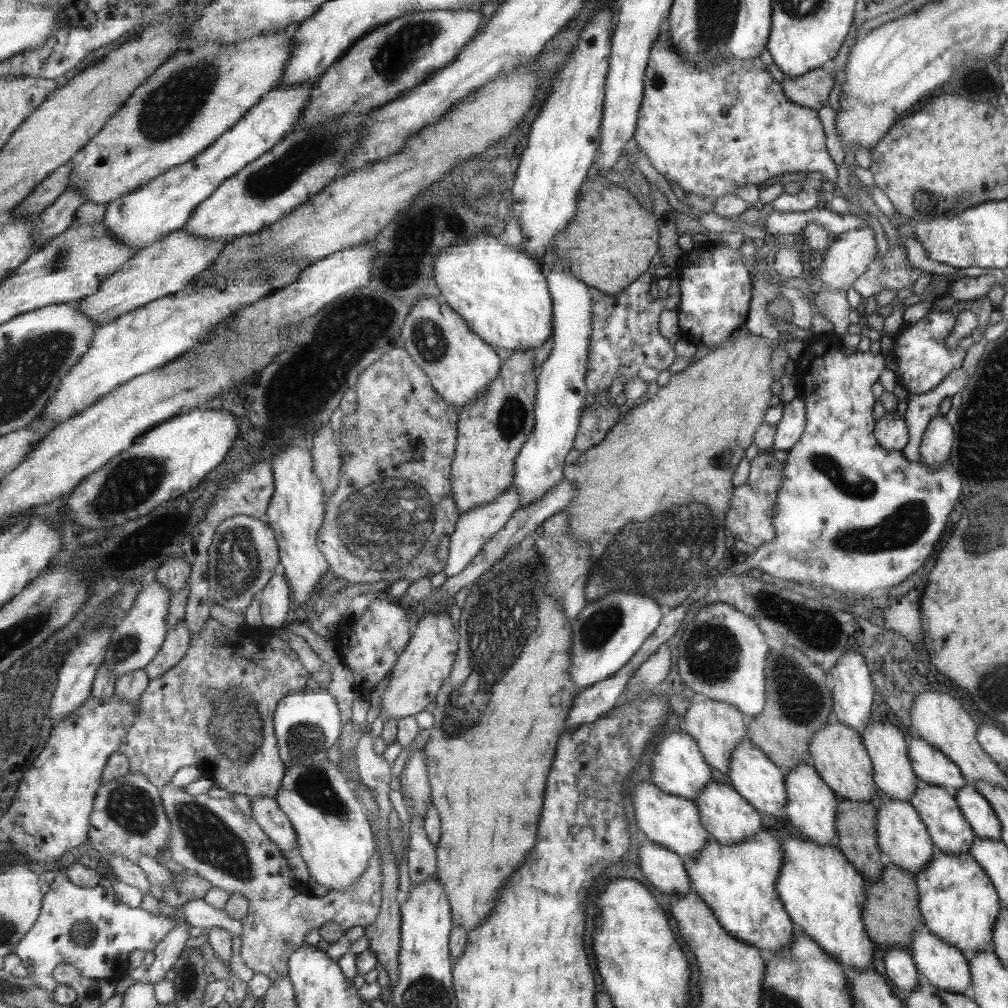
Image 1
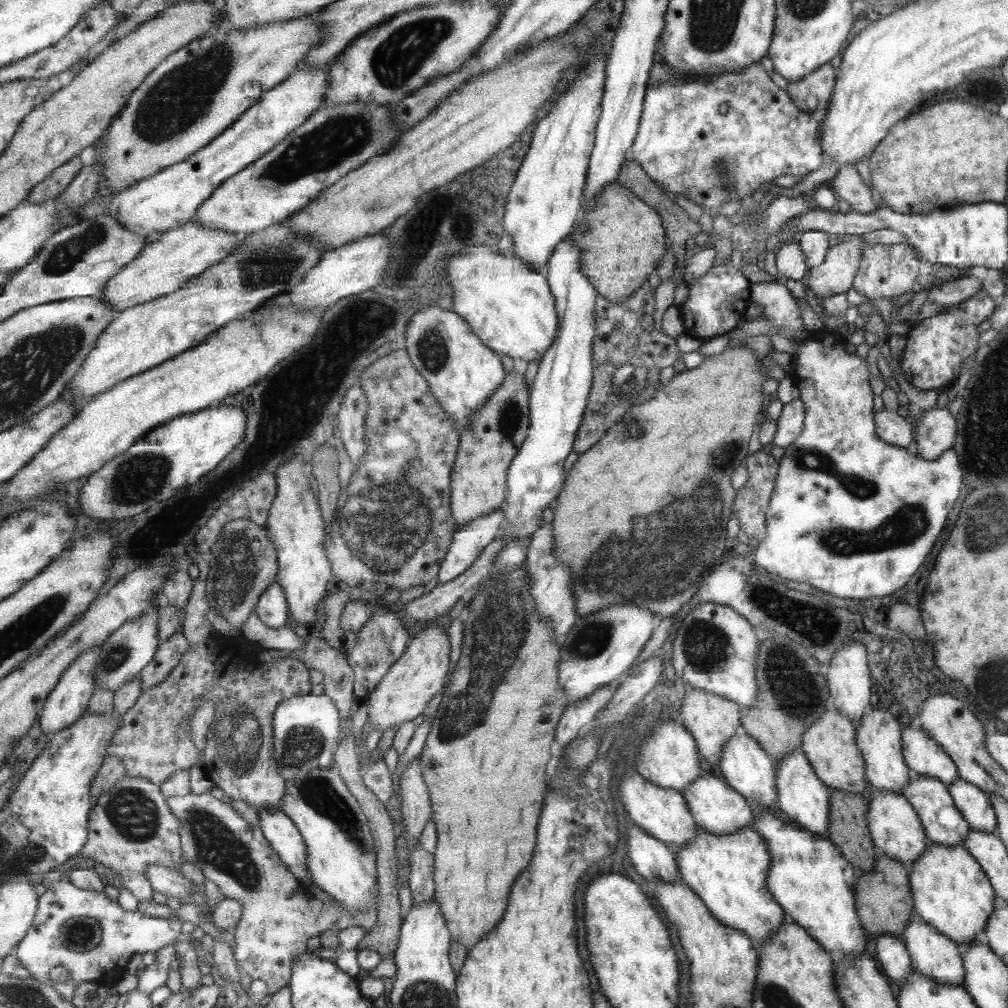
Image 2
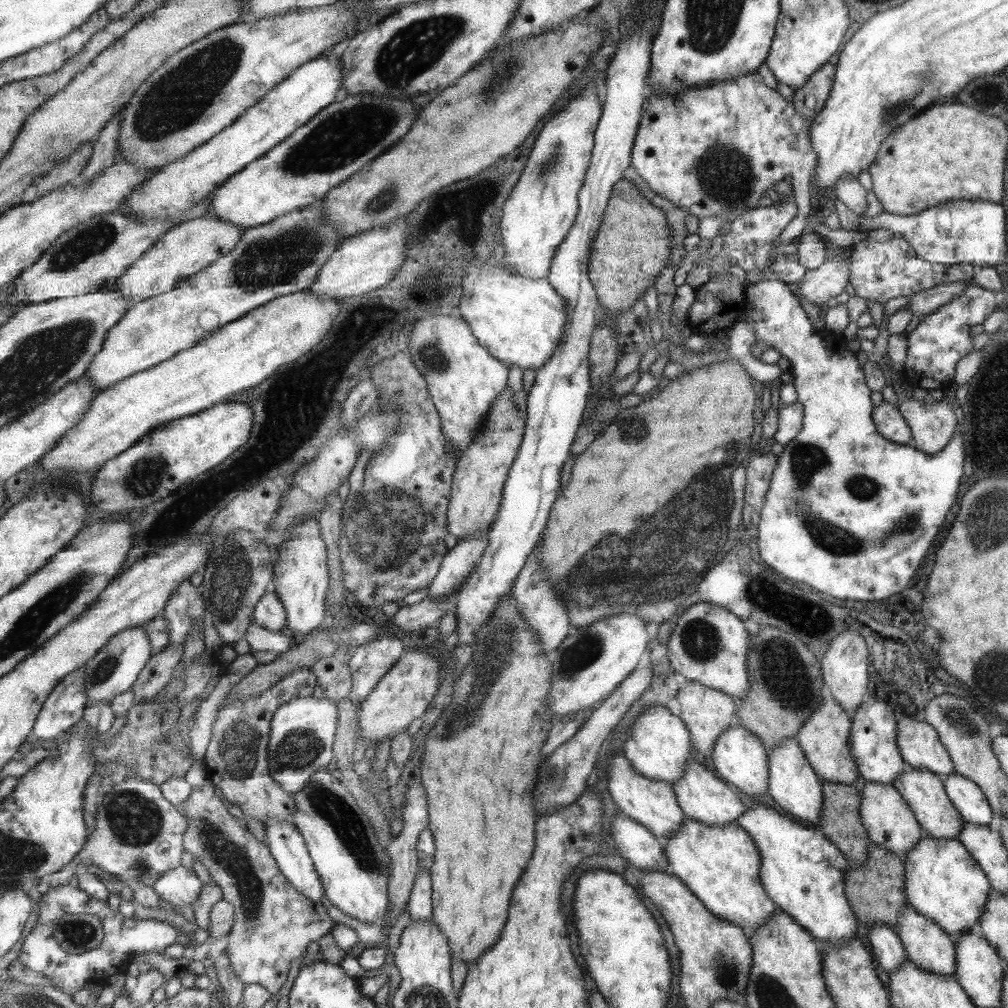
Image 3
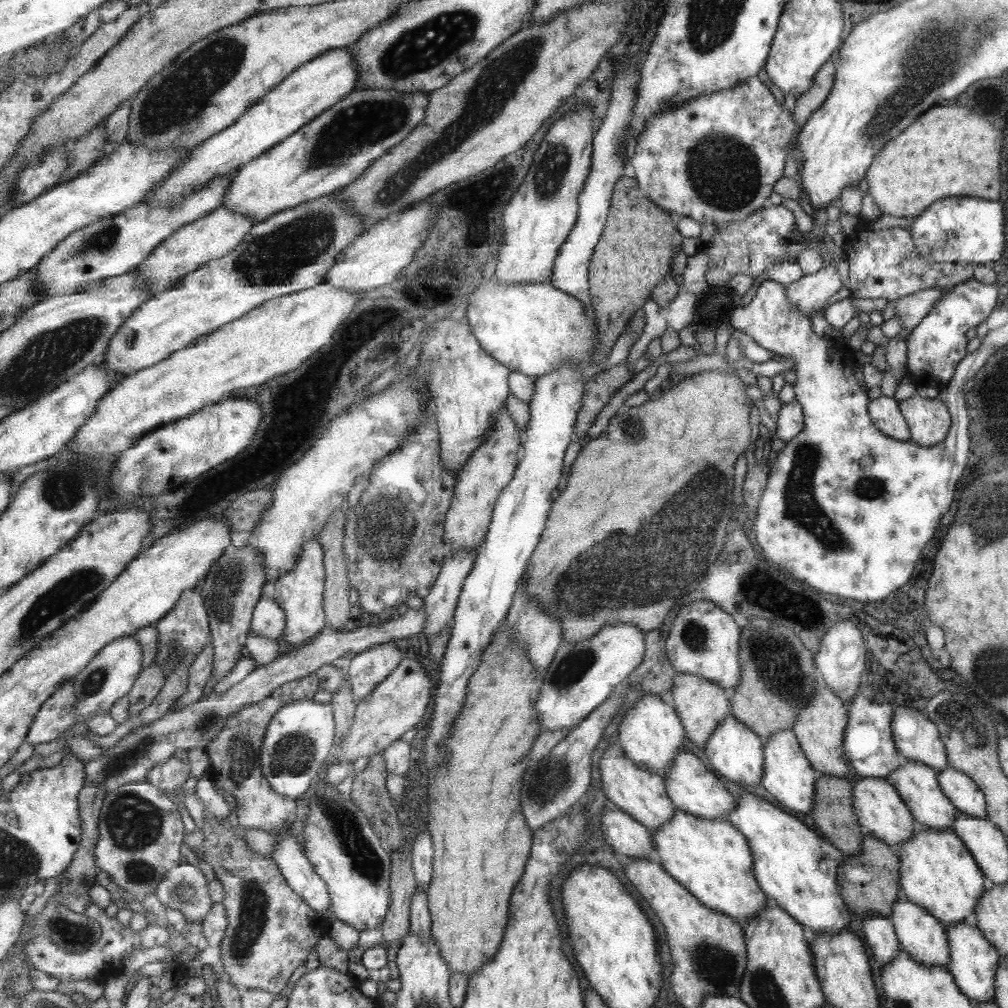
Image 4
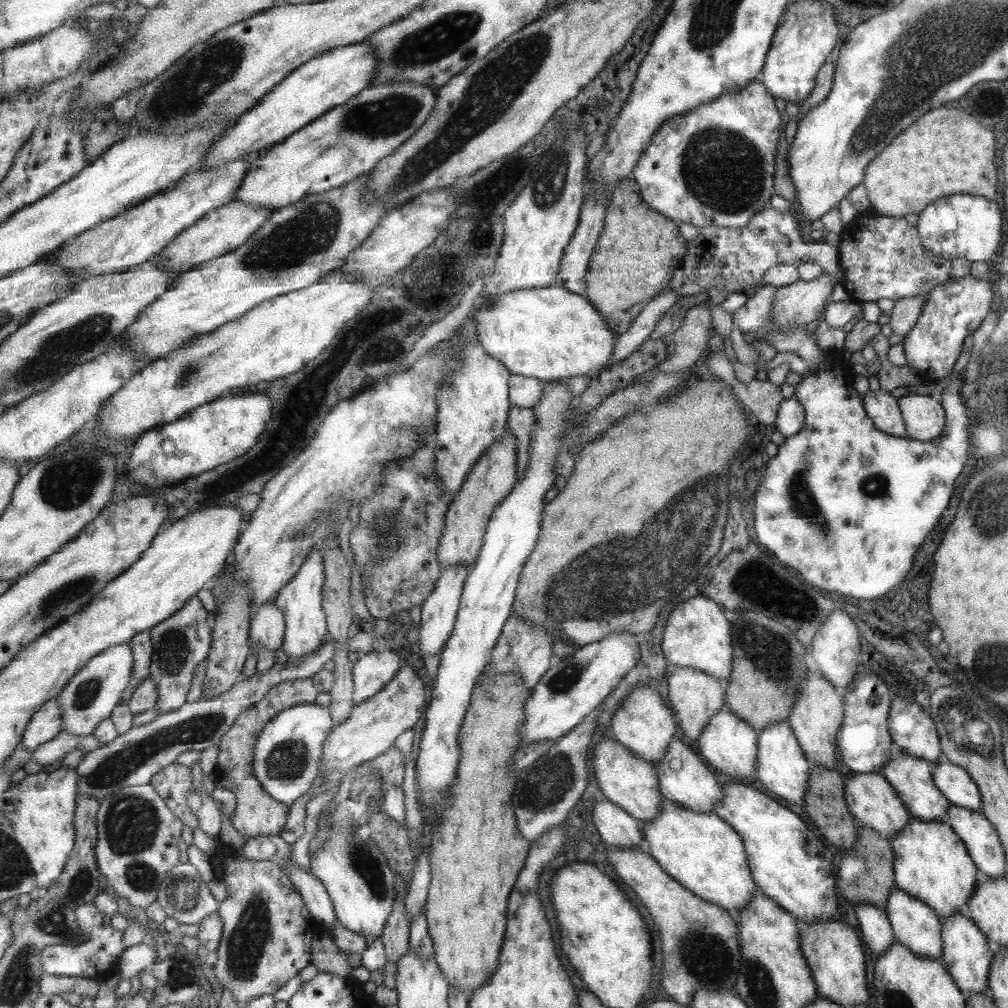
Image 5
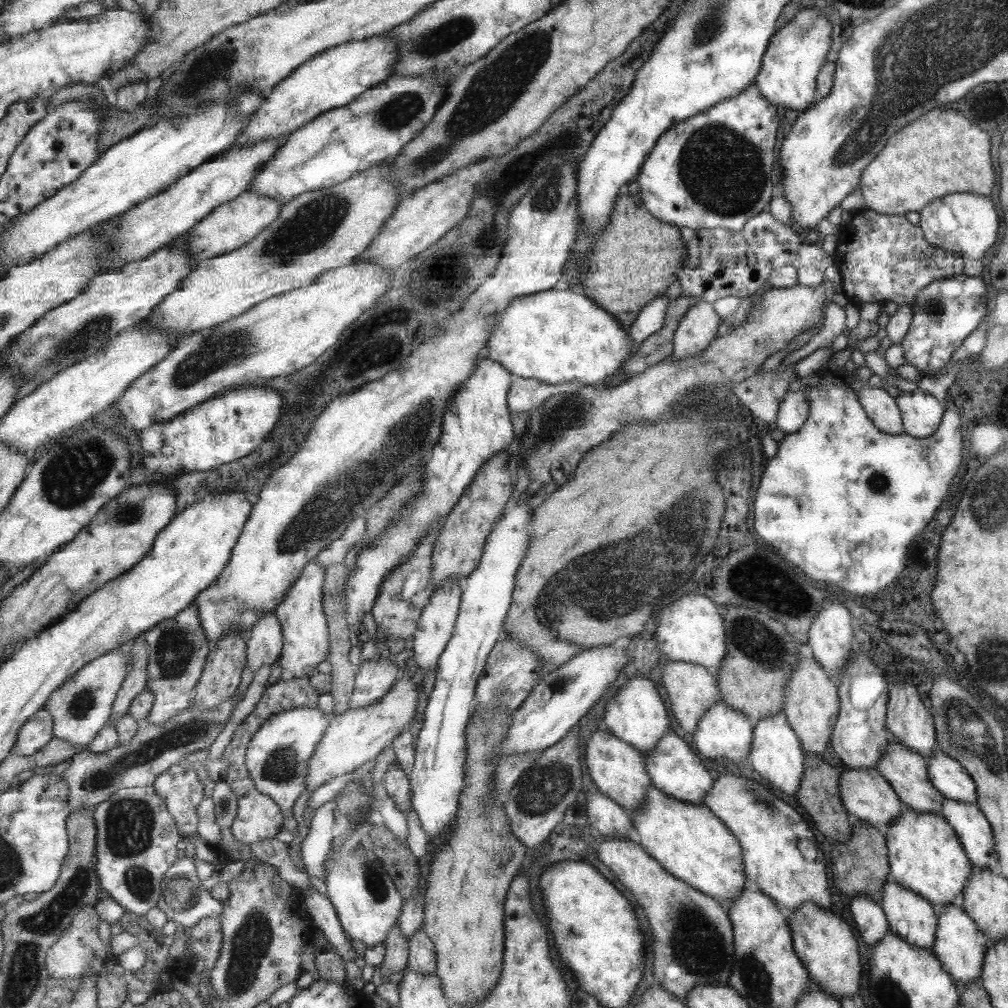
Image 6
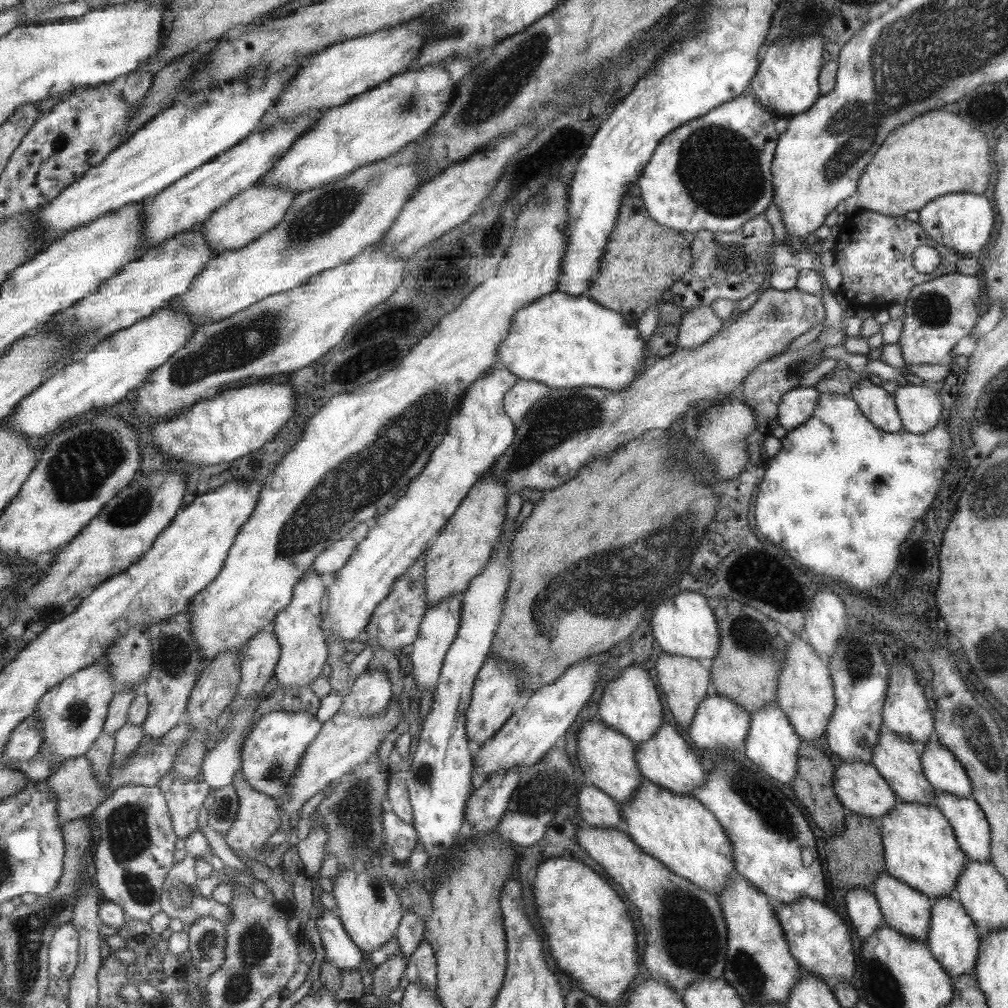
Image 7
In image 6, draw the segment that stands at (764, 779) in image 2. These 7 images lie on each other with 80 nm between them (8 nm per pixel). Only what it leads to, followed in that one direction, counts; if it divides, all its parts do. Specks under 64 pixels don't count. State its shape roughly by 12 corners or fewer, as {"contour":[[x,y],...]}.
{"contour":[[719,701],[701,717],[693,746],[715,766],[752,751],[753,725]]}

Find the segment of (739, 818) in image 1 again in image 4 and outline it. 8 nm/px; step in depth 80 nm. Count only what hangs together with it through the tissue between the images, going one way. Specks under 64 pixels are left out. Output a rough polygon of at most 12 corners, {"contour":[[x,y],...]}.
{"contour":[[683,748],[663,777],[676,810],[719,820],[736,806]]}

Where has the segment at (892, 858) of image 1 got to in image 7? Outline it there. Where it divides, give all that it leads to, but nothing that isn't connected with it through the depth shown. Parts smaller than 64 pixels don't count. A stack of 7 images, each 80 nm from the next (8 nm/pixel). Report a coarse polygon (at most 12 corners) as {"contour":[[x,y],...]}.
{"contour":[[833,758],[845,810],[879,821],[895,794],[871,763]]}

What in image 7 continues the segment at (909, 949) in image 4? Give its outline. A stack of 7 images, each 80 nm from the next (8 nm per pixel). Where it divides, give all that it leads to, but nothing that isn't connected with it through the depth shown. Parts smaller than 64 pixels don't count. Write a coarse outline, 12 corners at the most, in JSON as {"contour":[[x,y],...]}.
{"contour":[[886,873],[871,893],[883,922],[928,942],[931,900]]}

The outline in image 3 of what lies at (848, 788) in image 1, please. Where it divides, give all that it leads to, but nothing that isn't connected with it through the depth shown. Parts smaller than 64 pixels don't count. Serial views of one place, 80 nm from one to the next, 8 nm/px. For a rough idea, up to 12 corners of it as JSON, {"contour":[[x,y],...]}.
{"contour":[[827,700],[795,739],[819,779],[859,786],[850,715]]}

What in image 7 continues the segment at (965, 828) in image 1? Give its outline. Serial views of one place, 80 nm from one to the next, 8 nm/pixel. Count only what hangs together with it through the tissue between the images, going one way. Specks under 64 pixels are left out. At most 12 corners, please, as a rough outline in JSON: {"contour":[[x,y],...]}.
{"contour":[[881,732],[870,762],[903,802],[931,805],[919,749]]}

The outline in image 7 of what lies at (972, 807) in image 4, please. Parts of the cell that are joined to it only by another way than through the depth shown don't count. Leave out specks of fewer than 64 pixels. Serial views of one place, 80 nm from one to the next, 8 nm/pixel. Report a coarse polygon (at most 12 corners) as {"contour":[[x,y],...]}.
{"contour":[[934,740],[919,753],[924,776],[935,790],[971,797],[962,764]]}

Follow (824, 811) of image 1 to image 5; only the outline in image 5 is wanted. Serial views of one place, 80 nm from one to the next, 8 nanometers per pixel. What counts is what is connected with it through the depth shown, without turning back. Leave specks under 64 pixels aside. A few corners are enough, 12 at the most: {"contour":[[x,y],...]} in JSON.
{"contour":[[787,721],[758,732],[755,779],[803,806],[811,764]]}

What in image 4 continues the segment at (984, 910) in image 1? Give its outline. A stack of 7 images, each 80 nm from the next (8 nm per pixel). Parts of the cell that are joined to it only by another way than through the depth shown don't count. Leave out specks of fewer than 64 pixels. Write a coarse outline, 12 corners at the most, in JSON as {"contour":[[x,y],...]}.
{"contour":[[953,832],[896,849],[900,896],[945,927],[976,910],[983,874]]}

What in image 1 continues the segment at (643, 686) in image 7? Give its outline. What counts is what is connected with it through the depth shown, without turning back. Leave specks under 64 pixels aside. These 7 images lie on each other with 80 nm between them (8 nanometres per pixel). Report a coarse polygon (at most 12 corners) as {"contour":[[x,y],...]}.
{"contour":[[659,736],[651,784],[696,800],[711,782],[696,740]]}

